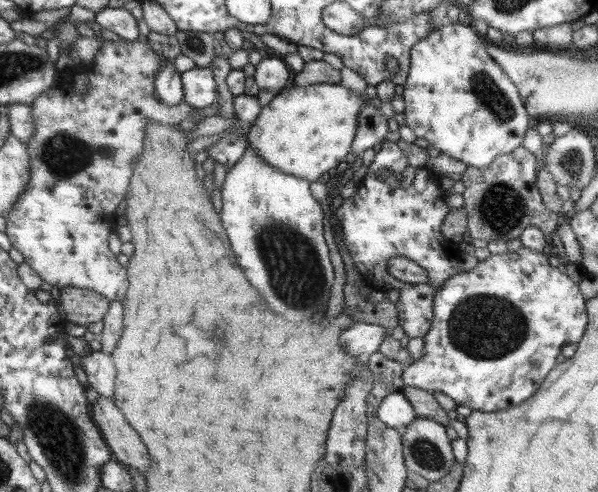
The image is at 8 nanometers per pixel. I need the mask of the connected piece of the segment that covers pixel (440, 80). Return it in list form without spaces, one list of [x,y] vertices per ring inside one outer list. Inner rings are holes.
[[[455,22],[444,26],[439,29],[430,31],[426,38],[422,38],[417,45],[413,47],[412,51],[412,64],[409,66],[409,76],[405,80],[403,97],[405,102],[404,116],[406,117],[406,125],[410,127],[416,134],[417,138],[424,138],[434,148],[437,148],[440,152],[464,162],[467,166],[474,168],[487,168],[491,163],[501,154],[512,153],[514,149],[517,149],[522,140],[524,140],[524,134],[528,130],[528,122],[530,122],[530,116],[526,114],[525,103],[522,100],[522,96],[518,86],[516,86],[513,80],[502,70],[502,67],[490,56],[489,50],[486,50],[484,37],[480,35],[476,29],[468,23]]]

